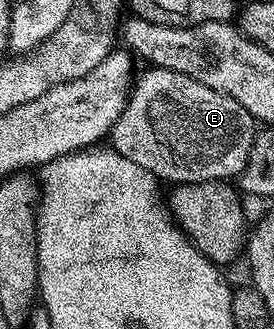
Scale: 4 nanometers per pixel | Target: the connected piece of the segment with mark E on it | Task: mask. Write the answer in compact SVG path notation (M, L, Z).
M147 67L144 70L140 77L138 74L134 78L127 105L111 128L109 141L114 149L125 155L125 159L145 167L164 182L167 180L188 185L198 181L238 178L243 172L257 132L257 122L249 115L249 111L245 111L237 99L213 91L213 87L205 87L205 83L197 83L189 79L189 75L158 67Z

